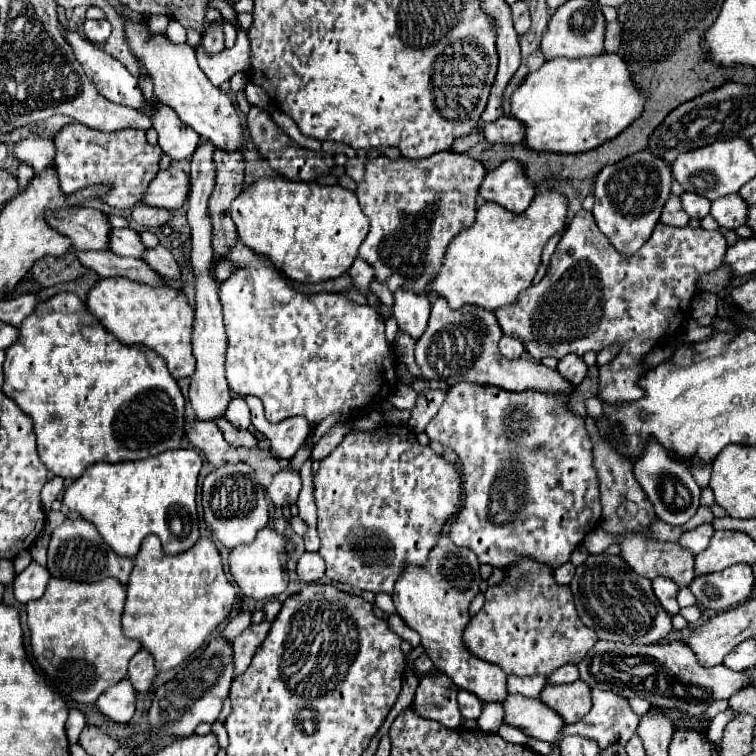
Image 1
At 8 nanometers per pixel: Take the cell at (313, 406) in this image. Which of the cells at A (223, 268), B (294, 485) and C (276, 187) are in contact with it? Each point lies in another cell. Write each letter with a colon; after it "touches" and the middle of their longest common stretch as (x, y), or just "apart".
A: touches (233, 271)
B: apart
C: touches (266, 257)

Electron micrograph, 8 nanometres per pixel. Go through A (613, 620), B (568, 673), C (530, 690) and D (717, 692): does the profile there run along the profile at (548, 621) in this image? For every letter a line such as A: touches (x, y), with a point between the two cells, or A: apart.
A: touches (578, 616)
B: touches (561, 666)
C: touches (527, 676)
D: touches (587, 652)

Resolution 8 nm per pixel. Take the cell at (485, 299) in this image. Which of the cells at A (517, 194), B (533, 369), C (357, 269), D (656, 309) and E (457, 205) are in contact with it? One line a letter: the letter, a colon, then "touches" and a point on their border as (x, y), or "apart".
A: touches (510, 210)
B: touches (461, 307)
C: apart
D: touches (515, 299)
E: touches (447, 247)

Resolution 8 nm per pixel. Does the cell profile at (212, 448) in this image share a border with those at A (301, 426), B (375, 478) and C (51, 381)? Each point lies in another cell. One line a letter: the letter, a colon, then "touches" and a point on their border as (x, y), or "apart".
A: apart
B: apart
C: touches (182, 434)

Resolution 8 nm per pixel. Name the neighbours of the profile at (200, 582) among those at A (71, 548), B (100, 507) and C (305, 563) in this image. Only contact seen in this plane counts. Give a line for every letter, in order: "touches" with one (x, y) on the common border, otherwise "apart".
A: touches (131, 571)
B: touches (161, 547)
C: apart

